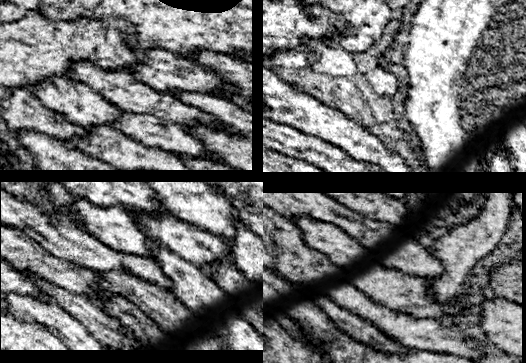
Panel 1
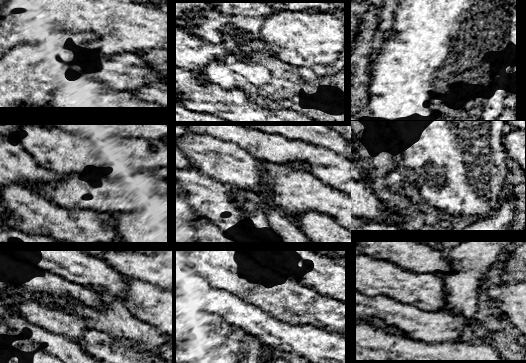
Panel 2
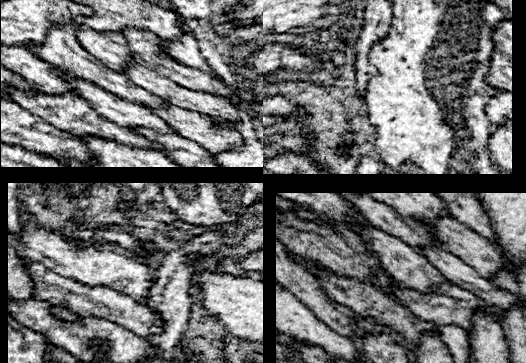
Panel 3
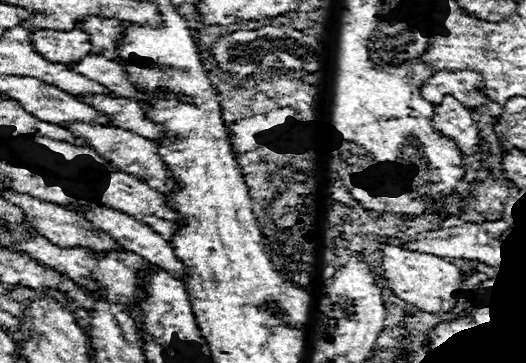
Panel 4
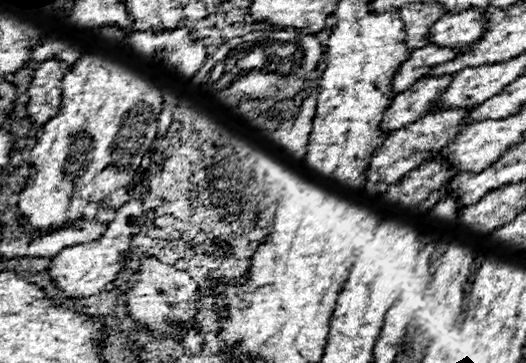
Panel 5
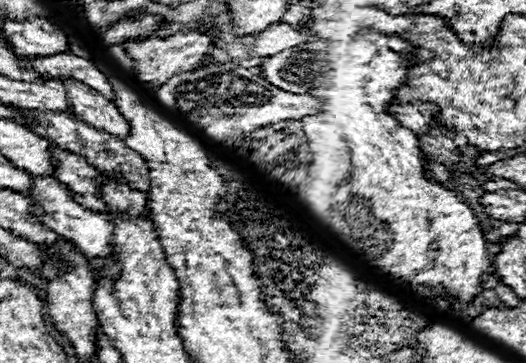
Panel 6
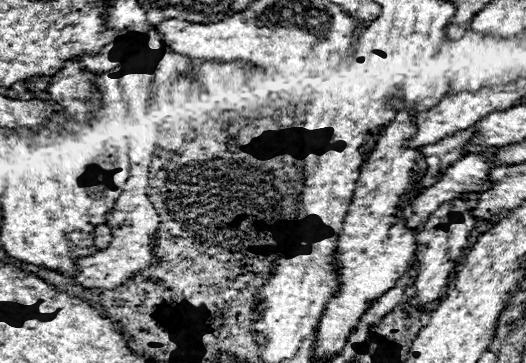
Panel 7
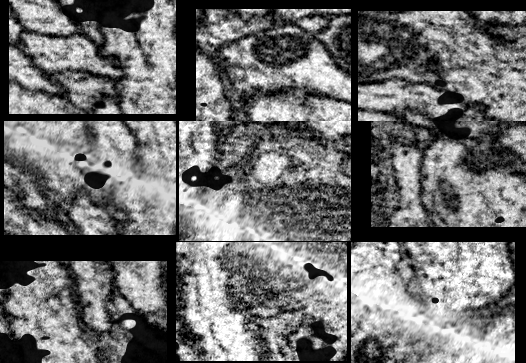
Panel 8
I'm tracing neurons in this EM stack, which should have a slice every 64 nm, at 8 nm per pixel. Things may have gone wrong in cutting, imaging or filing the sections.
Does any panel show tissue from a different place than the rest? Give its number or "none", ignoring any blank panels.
none

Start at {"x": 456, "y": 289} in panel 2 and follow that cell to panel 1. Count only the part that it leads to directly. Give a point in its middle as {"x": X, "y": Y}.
{"x": 468, "y": 244}

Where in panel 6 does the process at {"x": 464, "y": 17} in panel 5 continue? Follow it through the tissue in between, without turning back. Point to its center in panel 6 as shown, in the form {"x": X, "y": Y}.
{"x": 29, "y": 37}

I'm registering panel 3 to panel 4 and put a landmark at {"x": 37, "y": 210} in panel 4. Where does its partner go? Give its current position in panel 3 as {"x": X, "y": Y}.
{"x": 353, "y": 226}

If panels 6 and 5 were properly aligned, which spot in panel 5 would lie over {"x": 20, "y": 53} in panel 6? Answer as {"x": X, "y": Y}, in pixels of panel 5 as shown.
{"x": 493, "y": 35}

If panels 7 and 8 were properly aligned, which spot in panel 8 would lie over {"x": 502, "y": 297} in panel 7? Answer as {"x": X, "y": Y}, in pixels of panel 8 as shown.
{"x": 30, "y": 329}

